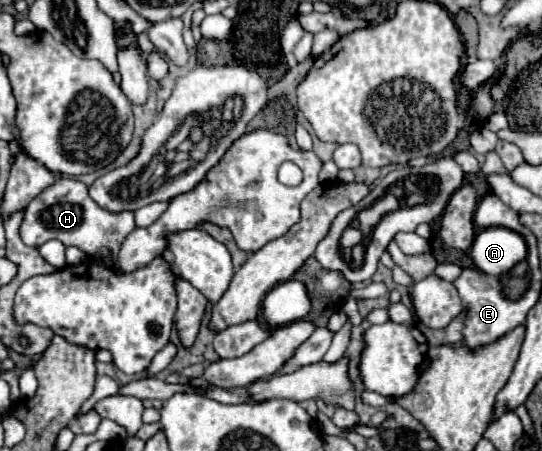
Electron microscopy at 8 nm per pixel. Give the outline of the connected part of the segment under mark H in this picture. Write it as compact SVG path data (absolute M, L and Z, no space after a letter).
M58 178L52 186L48 186L40 196L36 196L26 206L24 220L20 224L20 236L28 246L34 248L56 238L64 246L80 248L86 256L94 260L104 260L106 264L114 264L120 244L134 228L136 228L134 212L110 214L88 196L88 188L82 182L74 178Z

